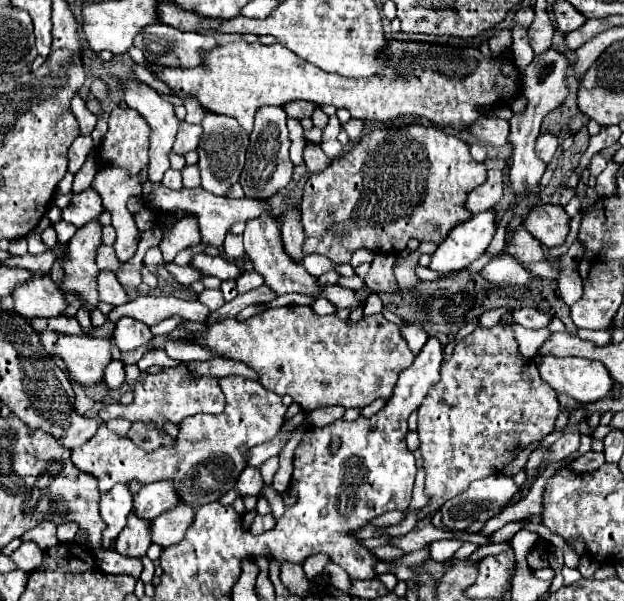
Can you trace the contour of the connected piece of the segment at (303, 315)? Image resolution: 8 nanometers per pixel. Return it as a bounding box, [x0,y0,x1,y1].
[121,307,415,411]

